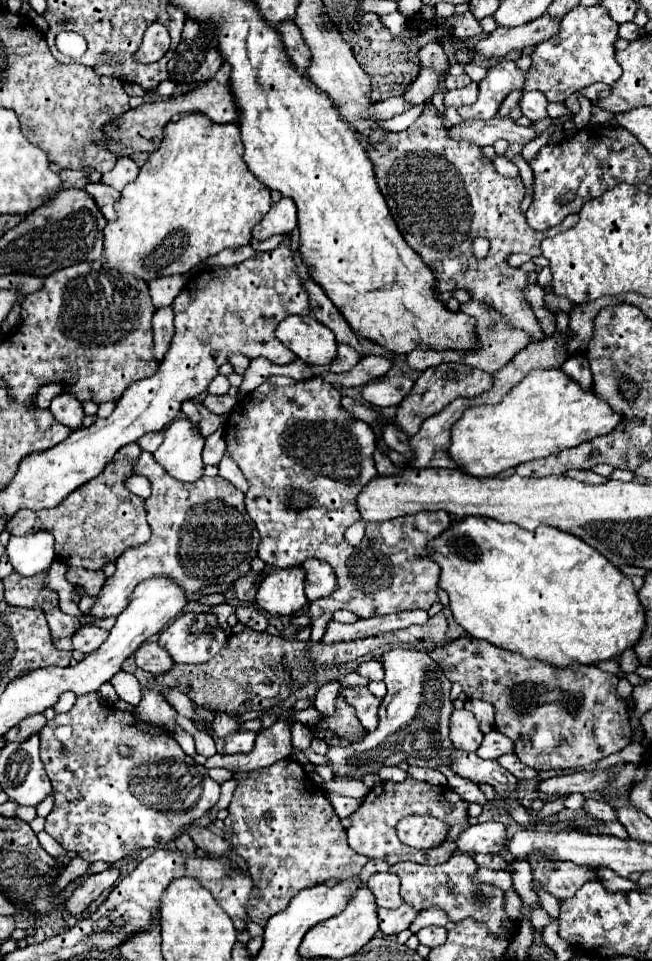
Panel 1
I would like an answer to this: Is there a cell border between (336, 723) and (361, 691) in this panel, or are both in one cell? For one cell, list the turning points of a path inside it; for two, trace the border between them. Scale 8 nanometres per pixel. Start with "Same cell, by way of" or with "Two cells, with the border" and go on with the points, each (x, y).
Two cells, with the border (338, 697), (344, 699), (345, 703), (353, 708), (361, 727), (364, 727), (367, 733)

